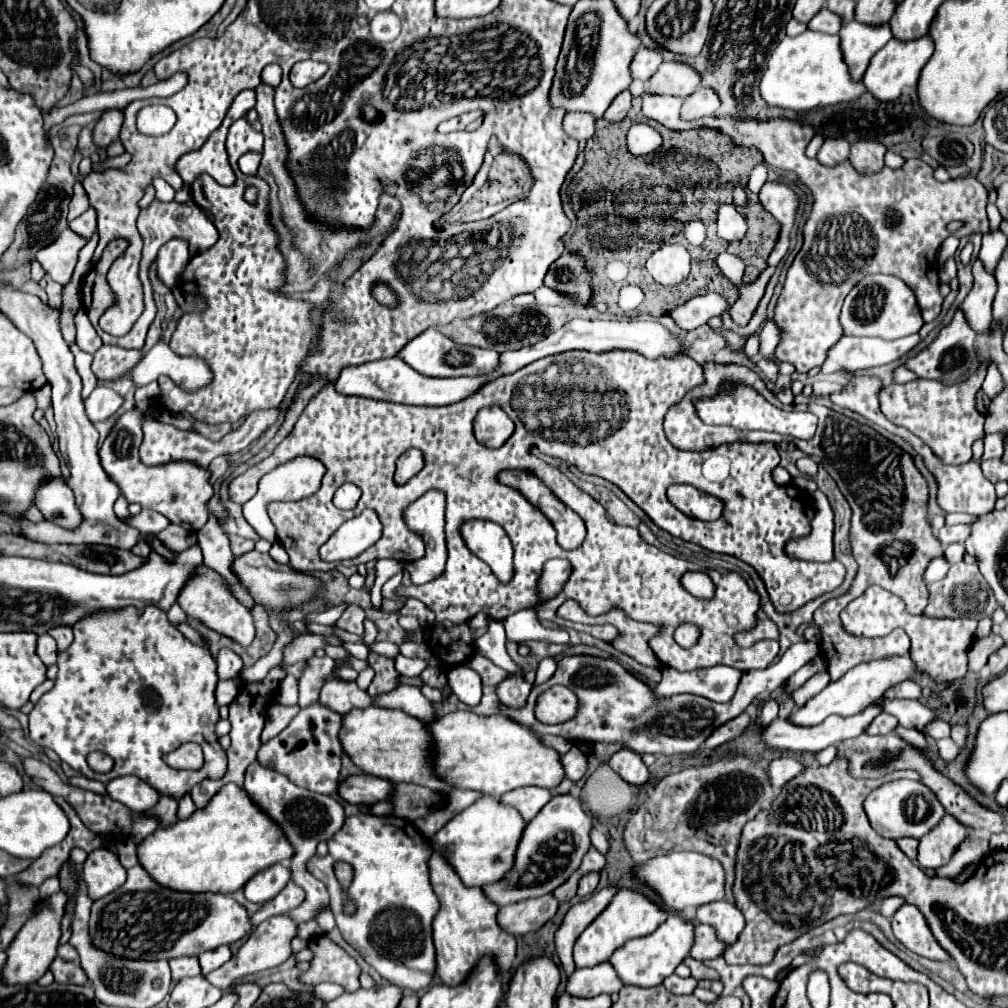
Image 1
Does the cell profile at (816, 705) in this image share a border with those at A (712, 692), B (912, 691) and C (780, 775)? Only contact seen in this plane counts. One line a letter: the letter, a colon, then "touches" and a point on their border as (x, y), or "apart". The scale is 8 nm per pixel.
A: apart
B: touches (897, 684)
C: apart

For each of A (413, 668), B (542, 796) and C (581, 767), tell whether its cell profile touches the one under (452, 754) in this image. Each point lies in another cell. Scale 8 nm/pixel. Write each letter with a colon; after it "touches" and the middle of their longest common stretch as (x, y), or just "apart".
A: apart
B: touches (525, 786)
C: touches (563, 765)

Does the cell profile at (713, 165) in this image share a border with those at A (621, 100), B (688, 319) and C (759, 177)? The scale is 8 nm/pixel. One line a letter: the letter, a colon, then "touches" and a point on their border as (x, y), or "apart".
A: touches (612, 121)
B: touches (702, 294)
C: touches (750, 173)

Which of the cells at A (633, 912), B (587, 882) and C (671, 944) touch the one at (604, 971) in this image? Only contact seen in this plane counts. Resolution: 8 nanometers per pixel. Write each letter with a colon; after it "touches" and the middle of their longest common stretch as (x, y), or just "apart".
A: touches (592, 966)
B: apart
C: touches (615, 972)

